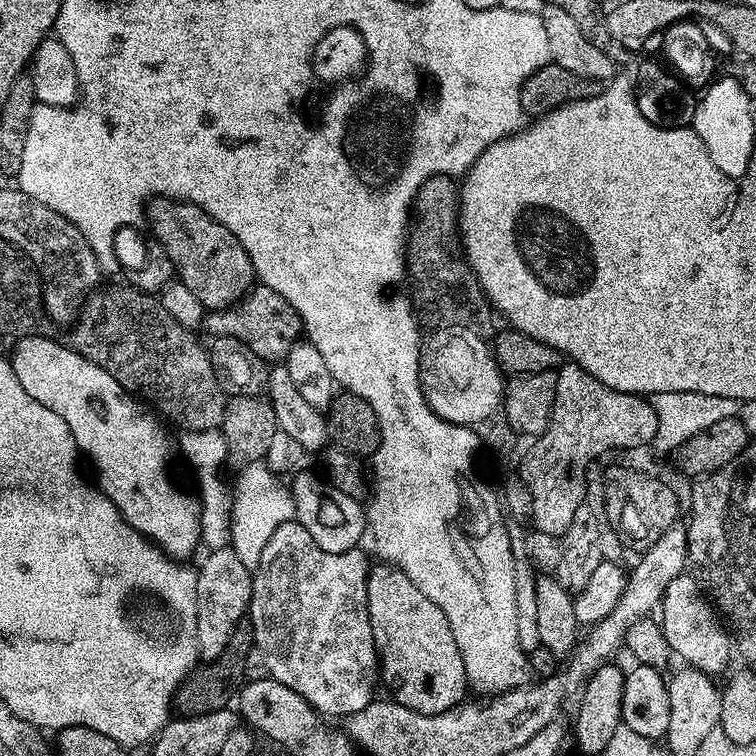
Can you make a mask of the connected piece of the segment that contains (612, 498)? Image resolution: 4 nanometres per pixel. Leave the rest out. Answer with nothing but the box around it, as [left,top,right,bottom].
[604,467,680,546]

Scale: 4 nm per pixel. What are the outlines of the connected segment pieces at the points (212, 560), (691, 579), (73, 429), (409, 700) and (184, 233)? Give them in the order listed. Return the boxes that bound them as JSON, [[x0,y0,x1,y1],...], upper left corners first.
[[198,547,253,661],[658,575,734,678],[10,336,201,562],[368,562,470,716],[146,196,254,309]]

